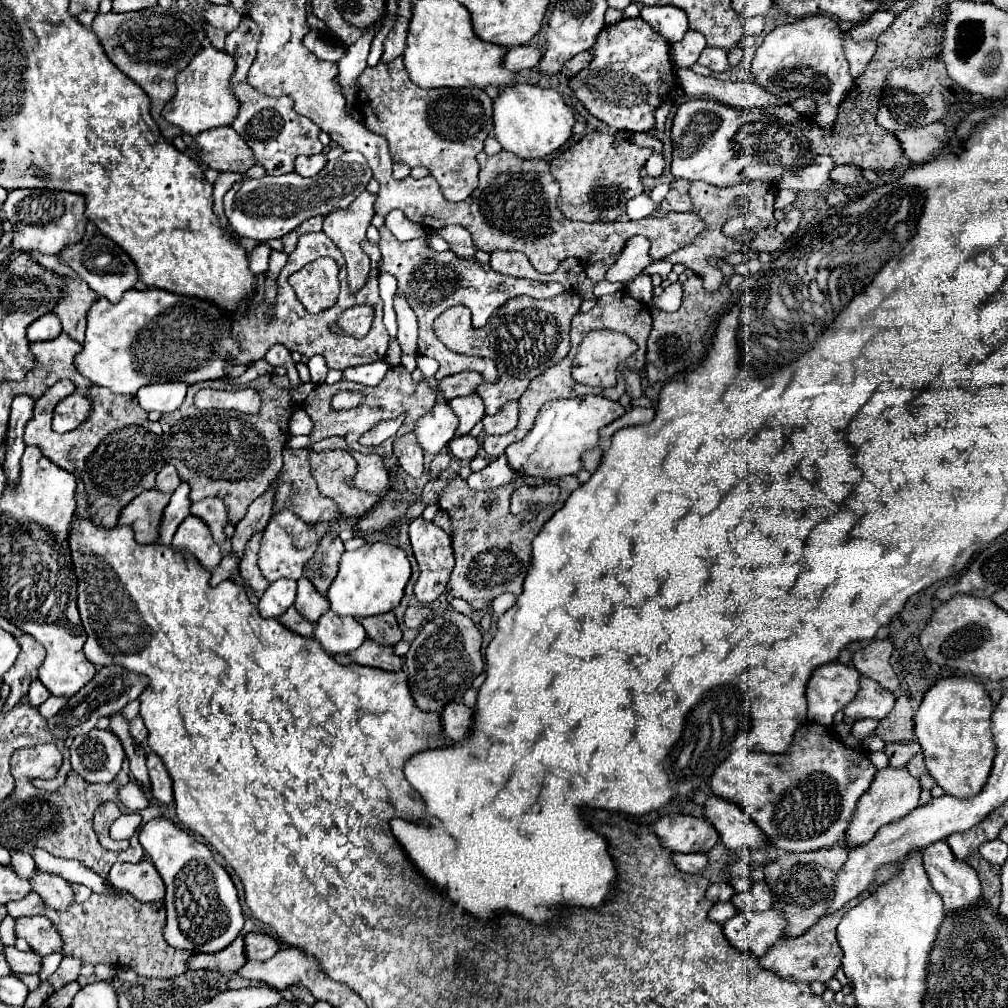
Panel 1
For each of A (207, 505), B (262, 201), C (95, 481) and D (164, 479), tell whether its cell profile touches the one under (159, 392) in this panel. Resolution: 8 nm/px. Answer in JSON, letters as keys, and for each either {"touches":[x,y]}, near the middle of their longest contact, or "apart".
{"A":"apart","B":"apart","C":{"touches":[139,404]},"D":"apart"}

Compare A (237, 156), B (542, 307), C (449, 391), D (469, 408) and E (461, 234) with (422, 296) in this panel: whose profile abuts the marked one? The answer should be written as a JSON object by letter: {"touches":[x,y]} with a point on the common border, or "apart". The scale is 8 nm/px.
{"A":"apart","B":{"touches":[481,327]},"C":{"touches":[462,372]},"D":"apart","E":{"touches":[461,256]}}

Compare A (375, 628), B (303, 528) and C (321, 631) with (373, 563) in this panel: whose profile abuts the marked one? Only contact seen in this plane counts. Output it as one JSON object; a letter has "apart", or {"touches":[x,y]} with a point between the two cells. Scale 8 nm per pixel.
{"A":{"touches":[376,614]},"B":"apart","C":{"touches":[340,616]}}

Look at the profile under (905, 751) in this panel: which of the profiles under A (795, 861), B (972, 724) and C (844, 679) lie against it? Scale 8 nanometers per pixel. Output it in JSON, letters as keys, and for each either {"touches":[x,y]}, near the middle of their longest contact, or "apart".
{"A":"apart","B":{"touches":[919,745]},"C":"apart"}

